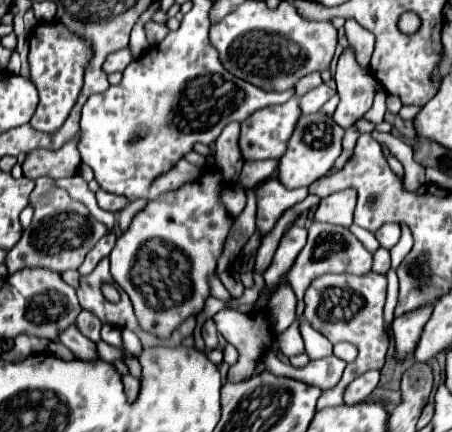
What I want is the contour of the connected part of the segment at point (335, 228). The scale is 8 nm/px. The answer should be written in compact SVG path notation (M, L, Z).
M311 223L307 245L297 255L297 261L293 267L285 273L287 285L293 289L297 299L303 299L307 287L313 279L325 275L325 273L367 273L371 269L371 253L357 241L355 235L351 235L349 229L339 225L325 225L325 223Z

